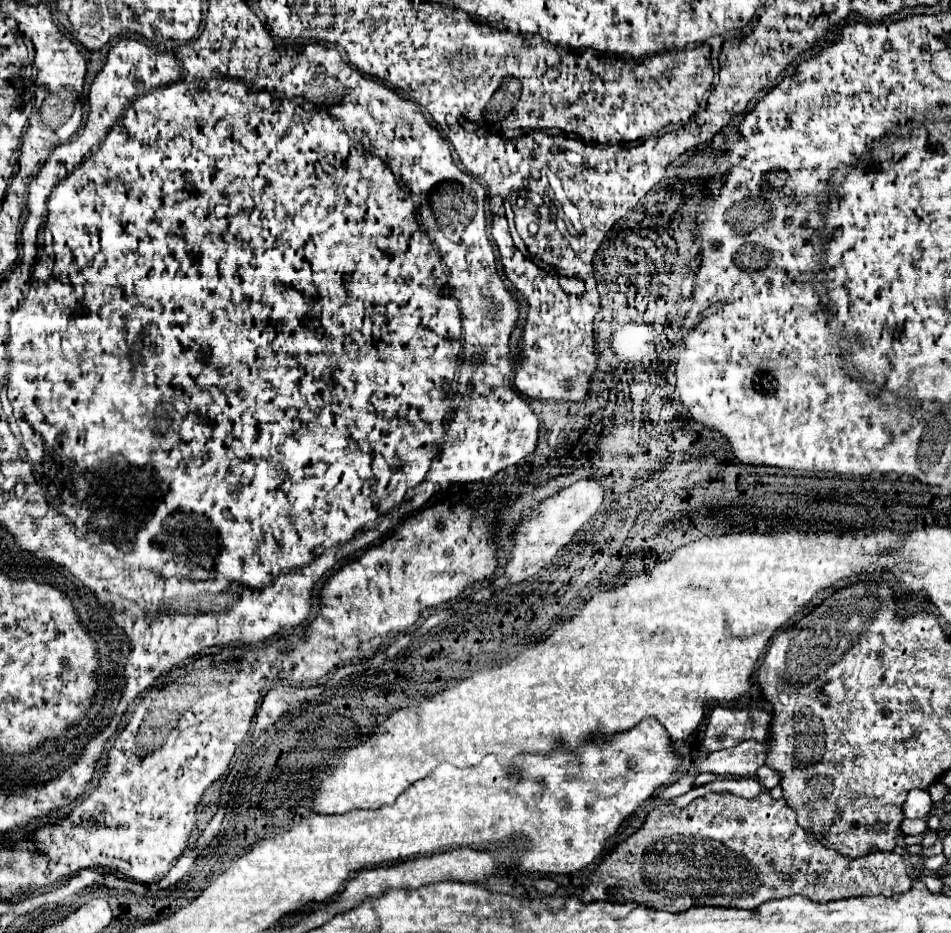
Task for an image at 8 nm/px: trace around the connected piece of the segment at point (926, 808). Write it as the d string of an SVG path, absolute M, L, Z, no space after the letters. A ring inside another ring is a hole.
M910 790L908 798L904 802L904 814L906 818L924 818L932 810L932 798L928 790Z

